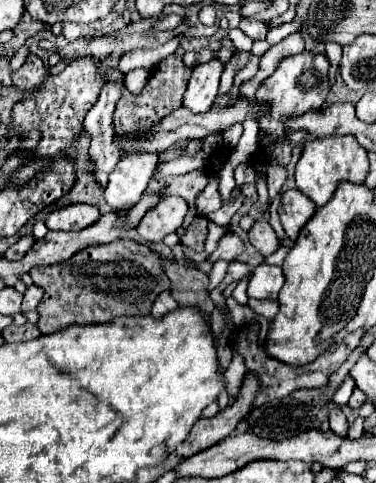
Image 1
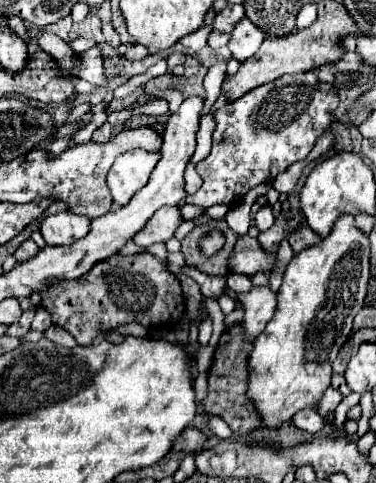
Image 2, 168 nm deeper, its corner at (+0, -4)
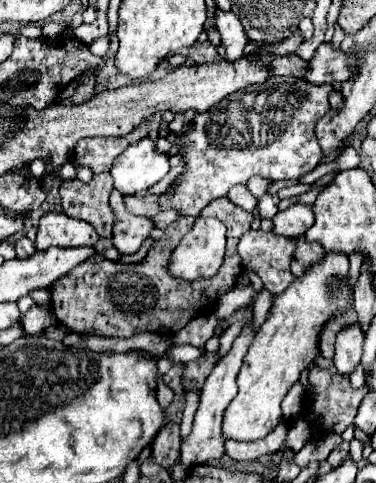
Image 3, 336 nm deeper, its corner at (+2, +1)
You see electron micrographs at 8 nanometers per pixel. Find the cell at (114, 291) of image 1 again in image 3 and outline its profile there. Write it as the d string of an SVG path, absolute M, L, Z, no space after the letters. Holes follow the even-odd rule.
M220 198L210 202L202 210L202 216L204 218L216 216L228 228L224 264L212 278L188 282L188 280L174 278L168 270L170 256L176 244L194 226L194 218L184 216L164 230L164 236L156 242L156 246L148 252L148 256L142 262L122 264L122 262L112 262L100 256L94 256L80 268L74 268L72 272L68 272L68 276L62 276L60 280L56 280L56 284L52 284L50 288L50 294L52 294L52 310L58 322L78 334L130 338L136 332L158 332L158 334L178 332L198 312L212 310L212 306L216 304L216 298L226 294L230 288L234 288L236 278L242 272L236 244L240 236L250 230L252 212L242 210L240 206L232 204L228 198ZM94 268L96 268L96 274L92 274Z

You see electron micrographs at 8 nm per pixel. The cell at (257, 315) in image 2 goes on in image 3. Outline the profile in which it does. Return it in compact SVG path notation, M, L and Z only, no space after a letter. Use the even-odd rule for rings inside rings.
M254 318L250 322L244 324L240 336L234 340L230 352L214 366L212 374L208 376L202 392L200 392L200 406L196 410L194 416L194 424L192 424L192 432L186 440L182 440L182 448L180 448L180 462L184 466L194 466L194 464L204 464L208 460L220 458L224 452L224 438L222 438L222 418L224 418L224 410L228 408L228 404L232 402L232 398L238 394L238 384L236 384L236 376L240 372L242 360L256 336L256 330L252 326Z

